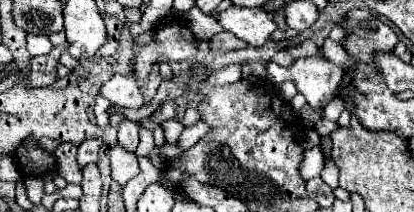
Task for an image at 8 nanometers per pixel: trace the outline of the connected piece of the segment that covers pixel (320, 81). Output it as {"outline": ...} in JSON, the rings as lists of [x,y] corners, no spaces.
{"outline":[[[322,57],[298,59],[288,69],[272,61],[266,67],[266,77],[276,85],[292,79],[298,91],[306,97],[308,105],[318,113],[322,113],[326,105],[338,97],[338,85],[340,85],[342,75],[344,71],[338,65]]]}

